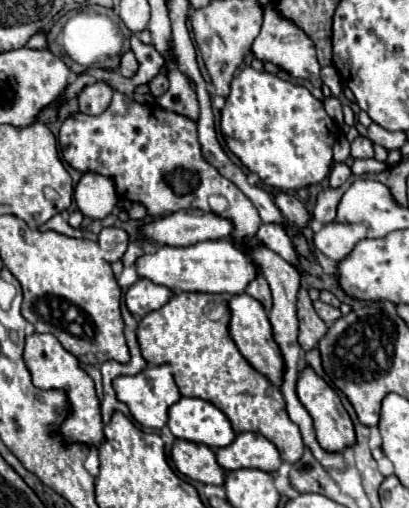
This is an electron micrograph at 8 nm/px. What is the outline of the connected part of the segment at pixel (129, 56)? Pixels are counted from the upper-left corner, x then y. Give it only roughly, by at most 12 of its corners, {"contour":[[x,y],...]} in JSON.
{"contour":[[133,51],[121,55],[119,73],[133,77],[137,73],[137,59]]}

